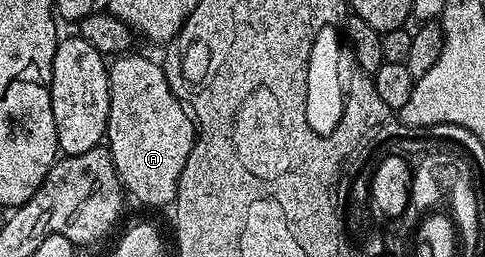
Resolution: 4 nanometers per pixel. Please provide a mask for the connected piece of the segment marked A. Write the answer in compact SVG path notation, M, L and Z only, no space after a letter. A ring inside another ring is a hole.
M134 52L115 56L109 62L110 106L104 141L122 180L123 190L146 205L169 206L178 196L178 180L188 163L188 155L196 140L195 125L187 106L179 101L172 91L165 68L159 62L157 65L156 62Z

